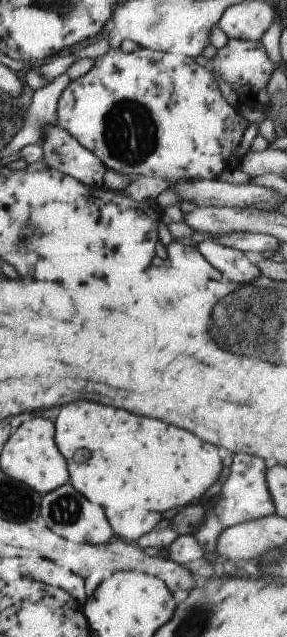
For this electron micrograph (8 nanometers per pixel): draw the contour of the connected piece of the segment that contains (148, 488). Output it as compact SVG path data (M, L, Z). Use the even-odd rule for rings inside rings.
M87 400L59 406L54 441L66 460L70 483L87 500L101 508L121 508L125 500L125 508L135 506L166 515L180 511L199 496L217 497L223 486L217 481L221 458L234 455L157 418Z

